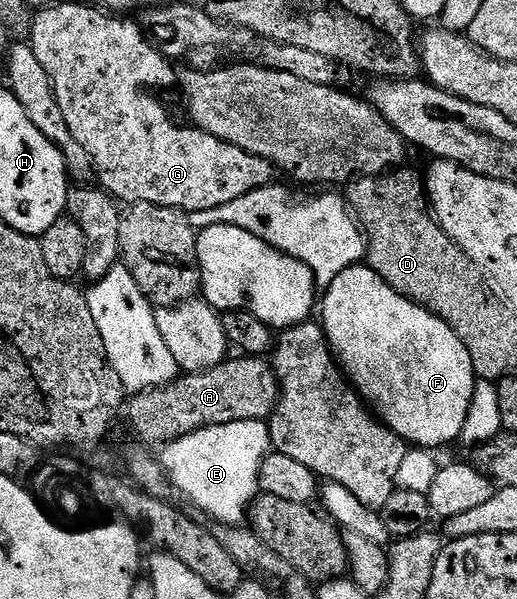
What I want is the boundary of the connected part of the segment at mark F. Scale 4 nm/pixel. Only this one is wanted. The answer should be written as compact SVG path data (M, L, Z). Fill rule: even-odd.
M357 265L338 273L338 277L334 277L332 284L323 292L322 307L323 303L322 326L328 335L328 344L332 347L345 376L356 388L360 398L375 412L380 422L387 425L395 435L401 435L405 443L415 445L420 449L437 449L436 447L444 447L447 443L457 442L466 425L466 413L470 413L470 401L474 397L474 389L478 380L474 365L470 361L470 353L466 349L466 345L462 345L462 341L454 333L454 329L450 329L450 325L446 325L446 321L442 321L433 311L427 311L424 307L417 305L414 300L402 297L367 265Z

